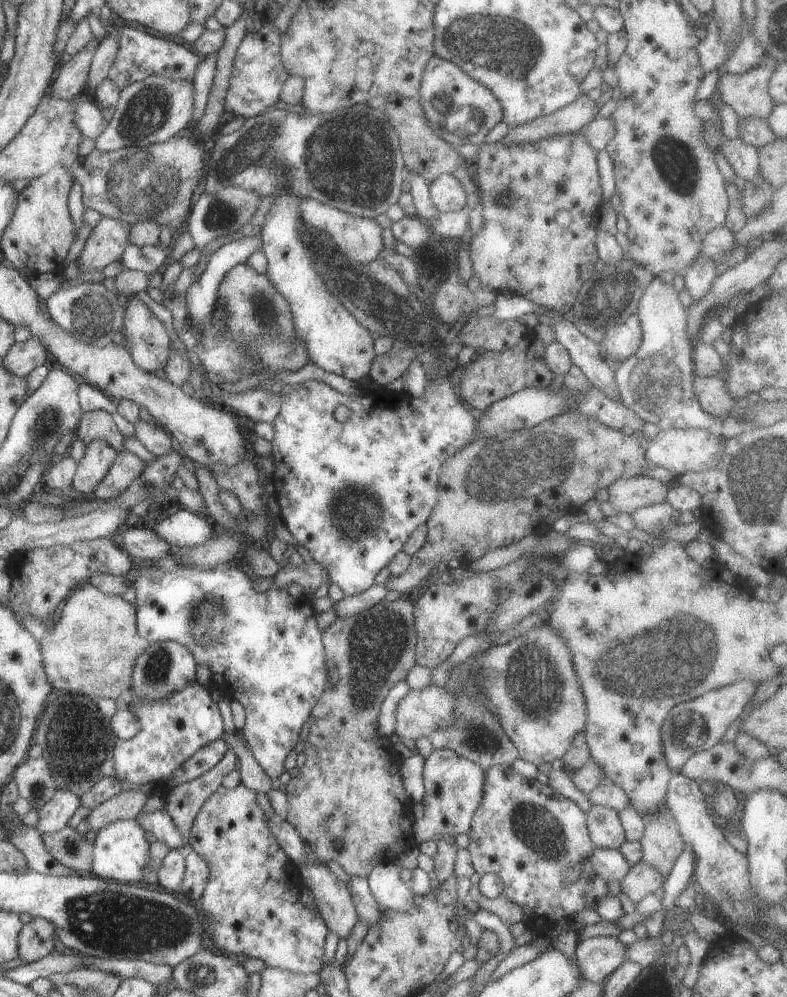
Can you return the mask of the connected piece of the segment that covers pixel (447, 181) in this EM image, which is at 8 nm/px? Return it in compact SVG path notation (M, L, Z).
M441 174L428 183L428 186L431 202L435 204L439 213L455 212L466 206L466 194L453 175Z

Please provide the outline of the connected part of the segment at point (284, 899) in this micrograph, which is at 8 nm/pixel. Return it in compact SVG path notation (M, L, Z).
M241 783L230 789L219 785L203 801L189 829L188 844L208 866L207 884L196 903L204 915L204 939L217 952L238 960L257 958L265 966L295 974L318 973L328 928L317 911L312 912L299 901L304 889L300 870L291 864L269 832L263 810L255 802L255 794Z

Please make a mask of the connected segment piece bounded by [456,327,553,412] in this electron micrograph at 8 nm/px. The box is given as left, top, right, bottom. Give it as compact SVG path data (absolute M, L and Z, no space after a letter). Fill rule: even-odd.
M532 327L524 328L523 336L511 348L499 351L478 351L462 366L457 395L468 408L484 412L497 400L523 388L546 388L553 379L553 372L544 360L544 344L537 338Z

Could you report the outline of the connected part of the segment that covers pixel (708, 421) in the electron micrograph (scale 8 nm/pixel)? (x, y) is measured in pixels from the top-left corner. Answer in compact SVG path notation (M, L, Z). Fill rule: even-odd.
M654 275L639 297L635 313L641 328L641 344L635 354L613 368L623 405L635 412L637 419L655 424L660 431L669 428L717 430L724 418L705 414L692 391L694 366L692 345L685 338L687 313L672 282L662 282L659 275Z

